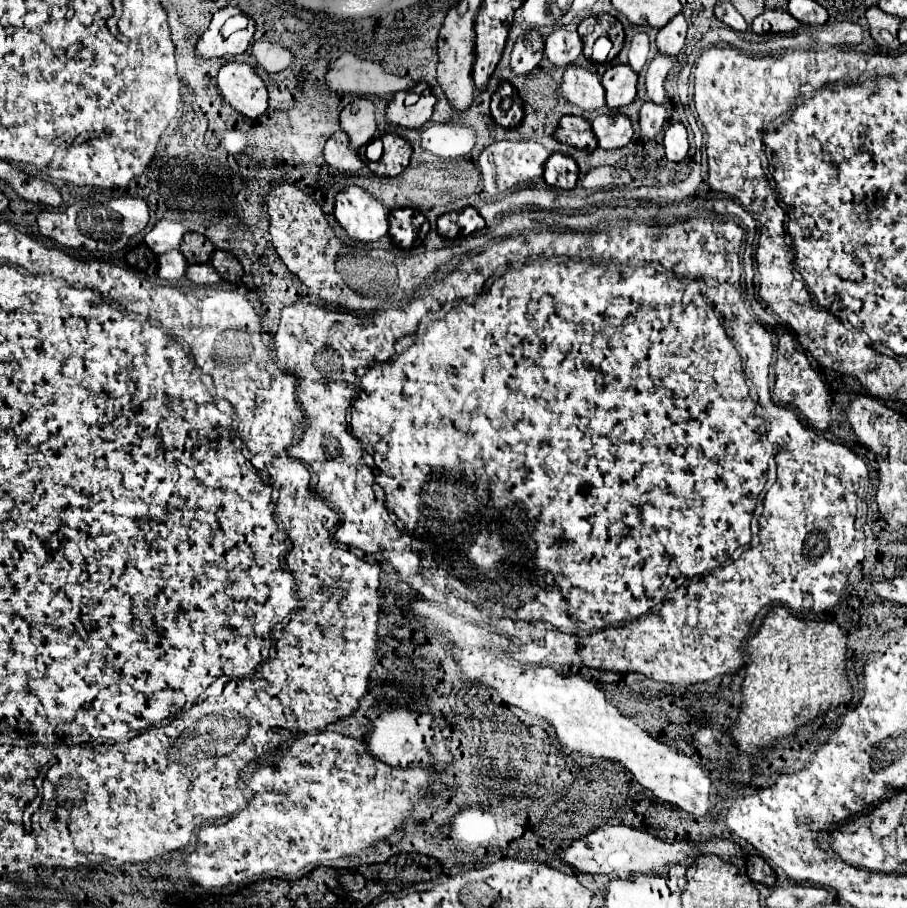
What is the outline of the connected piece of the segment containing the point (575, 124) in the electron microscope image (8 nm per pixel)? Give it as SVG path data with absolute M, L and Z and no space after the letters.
M565 115L559 121L559 127L555 131L555 139L565 143L565 145L573 145L577 149L589 149L595 151L597 147L597 139L593 137L593 129L589 129L589 121L577 115Z

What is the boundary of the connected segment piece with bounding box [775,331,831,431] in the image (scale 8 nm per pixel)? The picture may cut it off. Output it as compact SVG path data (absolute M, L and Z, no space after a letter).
M784 331L779 337L779 342L776 347L777 360L775 363L775 395L795 407L805 419L807 423L817 429L817 431L825 431L827 427L831 425L830 407L829 403L829 393L827 393L827 387L825 383L821 381L821 377L811 369L809 361L799 349L794 341L793 336L788 332Z

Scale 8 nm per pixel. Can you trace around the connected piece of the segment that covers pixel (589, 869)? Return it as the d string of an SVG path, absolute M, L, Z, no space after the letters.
M605 825L595 829L587 837L573 841L571 847L561 849L559 857L563 863L583 873L603 873L627 879L633 875L645 875L649 871L659 871L661 867L681 863L693 851L695 851L693 843L665 843L647 831L623 825Z

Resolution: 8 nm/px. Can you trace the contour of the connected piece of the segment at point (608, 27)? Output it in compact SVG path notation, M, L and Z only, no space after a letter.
M609 13L591 15L591 17L583 19L579 25L579 35L585 45L585 49L583 49L585 57L591 57L591 47L599 35L609 35L609 39L613 41L613 49L609 51L609 59L613 59L623 49L623 39L625 39L623 25Z

